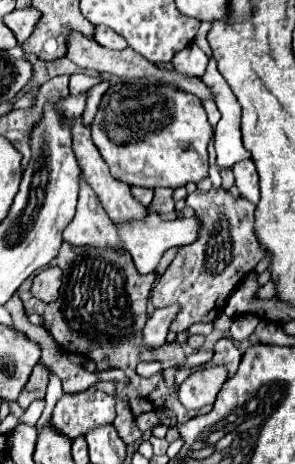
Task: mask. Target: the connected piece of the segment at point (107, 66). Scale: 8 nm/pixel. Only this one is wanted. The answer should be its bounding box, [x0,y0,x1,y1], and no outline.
[66,34,212,98]

